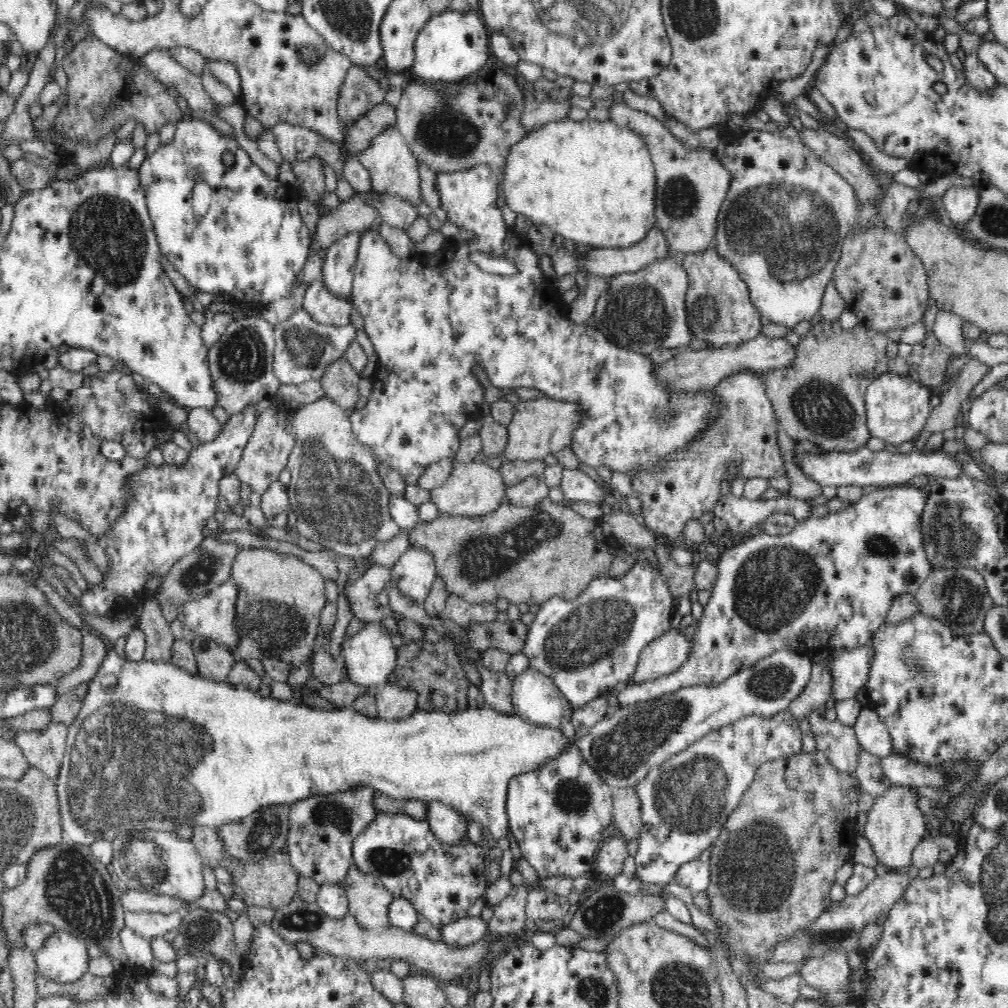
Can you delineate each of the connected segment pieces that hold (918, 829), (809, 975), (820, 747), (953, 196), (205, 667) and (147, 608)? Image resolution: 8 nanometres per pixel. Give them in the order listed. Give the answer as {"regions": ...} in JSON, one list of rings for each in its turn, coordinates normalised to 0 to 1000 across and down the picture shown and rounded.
{"regions":[[[[883,780],[874,787],[860,807],[860,815],[857,819],[856,829],[865,838],[867,849],[871,856],[879,859],[880,863],[900,863],[905,856],[907,840],[915,833],[919,817],[915,812],[914,804],[909,800],[911,788],[907,780],[897,784],[896,780]]],[[[829,940],[794,956],[792,966],[797,975],[809,976],[822,986],[819,998],[837,998],[842,996],[842,988],[838,986],[844,963],[842,954],[843,950],[836,940]]],[[[812,705],[801,710],[805,729],[810,734],[810,745],[814,746],[829,764],[846,770],[854,744],[846,721],[835,718],[831,713],[820,716]]],[[[972,185],[960,187],[942,186],[935,194],[935,199],[938,207],[938,212],[950,226],[958,223],[964,217],[971,201]]],[[[194,630],[188,638],[196,661],[194,669],[209,676],[224,676],[234,657],[230,647],[209,632]]],[[[152,591],[143,599],[138,623],[144,629],[143,655],[169,657],[172,638],[176,633]]]]}

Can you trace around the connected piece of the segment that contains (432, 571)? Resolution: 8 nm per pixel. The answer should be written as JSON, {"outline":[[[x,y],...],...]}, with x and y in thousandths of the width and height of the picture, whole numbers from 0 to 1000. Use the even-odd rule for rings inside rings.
{"outline":[[[406,543],[388,564],[389,575],[401,592],[420,599],[434,573],[432,556],[422,544]]]}

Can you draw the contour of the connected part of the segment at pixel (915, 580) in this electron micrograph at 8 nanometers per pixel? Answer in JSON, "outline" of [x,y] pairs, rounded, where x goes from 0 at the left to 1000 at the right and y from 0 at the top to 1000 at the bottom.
{"outline":[[[904,480],[873,483],[869,487],[856,491],[851,499],[843,500],[831,508],[822,509],[817,514],[804,513],[802,516],[792,517],[787,528],[780,529],[779,532],[765,532],[758,528],[724,542],[711,559],[712,569],[705,586],[706,591],[704,591],[704,596],[698,603],[697,611],[692,614],[693,618],[690,621],[690,627],[688,627],[688,633],[687,634],[688,641],[687,641],[687,647],[685,647],[682,657],[669,669],[657,670],[653,674],[647,674],[634,680],[623,679],[617,681],[611,688],[615,700],[627,703],[633,697],[649,694],[665,687],[671,687],[671,684],[683,683],[684,680],[712,680],[715,676],[726,671],[727,668],[734,667],[735,664],[746,663],[752,655],[756,655],[758,651],[762,651],[764,648],[770,647],[770,645],[788,645],[788,647],[806,649],[809,646],[828,642],[846,644],[859,640],[862,632],[865,631],[866,625],[873,623],[878,617],[879,610],[883,606],[887,595],[899,589],[907,591],[912,585],[913,580],[921,572],[921,569],[926,565],[924,558],[921,556],[920,548],[916,543],[916,506],[919,504],[920,498],[921,491]]]}

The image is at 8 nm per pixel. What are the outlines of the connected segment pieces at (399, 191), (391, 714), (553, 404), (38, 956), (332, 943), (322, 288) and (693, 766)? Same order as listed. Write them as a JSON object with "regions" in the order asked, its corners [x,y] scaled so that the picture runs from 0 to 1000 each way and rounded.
{"regions":[[[[388,127],[379,131],[375,137],[369,139],[367,146],[356,150],[354,158],[363,166],[368,175],[368,187],[377,191],[387,191],[405,199],[414,206],[417,202],[417,174],[413,156],[405,147],[405,142],[395,130],[395,127]]],[[[387,677],[368,683],[375,703],[381,714],[399,714],[415,704],[414,687],[395,682]]],[[[542,393],[511,401],[508,417],[503,421],[503,443],[499,449],[502,458],[537,457],[551,451],[566,439],[569,429],[577,423],[579,402],[565,397],[550,397]]],[[[56,921],[34,948],[39,967],[56,975],[74,975],[92,963],[86,938],[71,927]]],[[[295,890],[274,902],[267,918],[282,934],[289,937],[292,935],[292,938],[295,935],[304,935],[313,941],[317,940],[321,946],[349,951],[355,955],[367,954],[368,957],[375,952],[401,953],[407,955],[409,961],[413,959],[420,962],[422,968],[438,974],[454,971],[462,961],[476,956],[486,944],[488,945],[488,940],[482,940],[476,933],[456,940],[445,938],[439,934],[426,933],[390,918],[381,923],[363,923],[348,907],[343,907],[339,912],[327,911],[314,895],[307,897]]],[[[320,275],[308,279],[300,305],[317,321],[331,323],[347,322],[347,309],[350,302],[347,296],[333,293],[323,285]]],[[[782,704],[768,710],[744,709],[726,718],[706,725],[688,740],[661,752],[657,758],[645,761],[643,768],[631,777],[629,783],[636,796],[636,825],[631,847],[625,852],[627,864],[637,875],[663,877],[669,875],[673,861],[685,853],[694,851],[694,847],[707,837],[714,827],[722,810],[748,774],[751,762],[762,755],[781,753],[795,746],[797,726],[792,714],[786,712]]]]}

